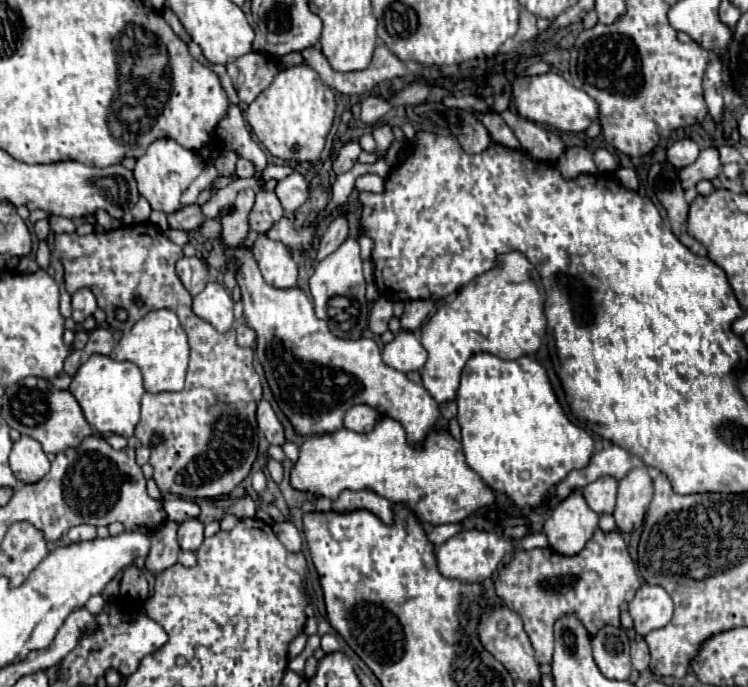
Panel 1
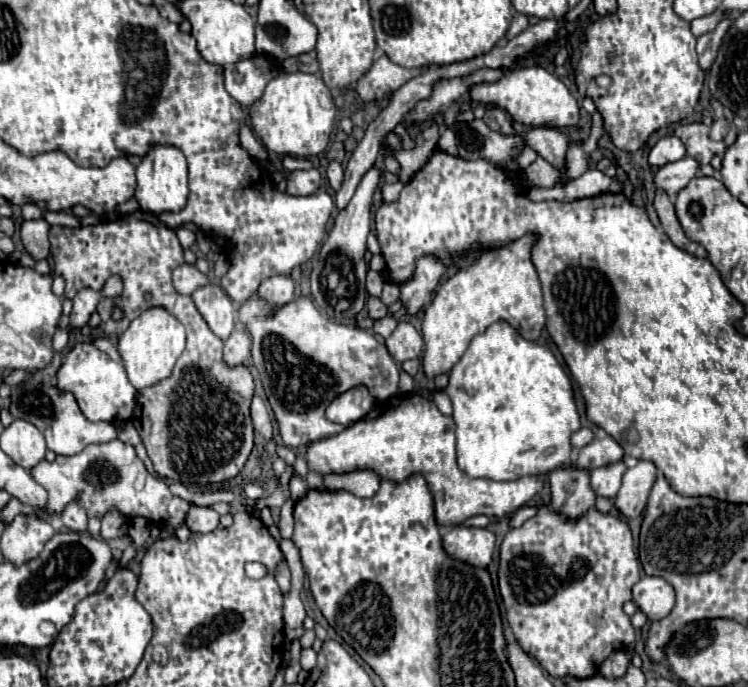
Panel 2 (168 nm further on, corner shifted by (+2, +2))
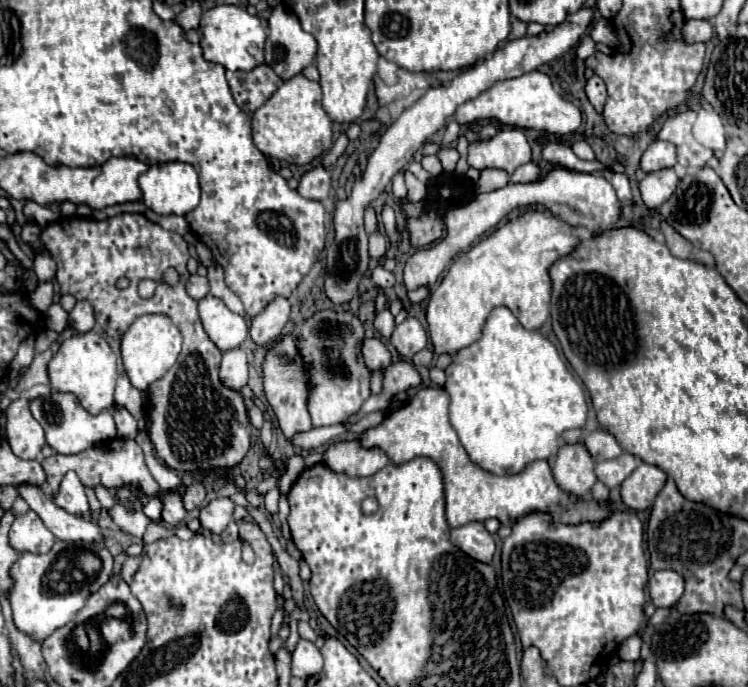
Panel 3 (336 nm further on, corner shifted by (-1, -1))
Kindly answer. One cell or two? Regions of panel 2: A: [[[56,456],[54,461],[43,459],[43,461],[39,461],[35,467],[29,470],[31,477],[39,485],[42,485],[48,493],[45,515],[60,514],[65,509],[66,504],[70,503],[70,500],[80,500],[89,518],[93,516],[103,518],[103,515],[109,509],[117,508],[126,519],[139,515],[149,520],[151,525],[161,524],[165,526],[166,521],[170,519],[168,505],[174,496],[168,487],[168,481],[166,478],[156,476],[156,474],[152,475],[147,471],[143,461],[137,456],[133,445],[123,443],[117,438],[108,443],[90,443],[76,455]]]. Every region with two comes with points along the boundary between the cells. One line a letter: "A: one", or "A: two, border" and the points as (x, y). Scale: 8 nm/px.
A: one

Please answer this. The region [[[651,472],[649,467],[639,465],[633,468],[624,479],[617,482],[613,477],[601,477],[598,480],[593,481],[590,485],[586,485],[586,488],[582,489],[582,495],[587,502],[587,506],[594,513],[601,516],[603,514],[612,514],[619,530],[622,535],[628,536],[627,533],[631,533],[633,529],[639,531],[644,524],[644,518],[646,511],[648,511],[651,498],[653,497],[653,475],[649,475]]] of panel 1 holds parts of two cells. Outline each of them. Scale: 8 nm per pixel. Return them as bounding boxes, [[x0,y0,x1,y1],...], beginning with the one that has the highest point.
[[612,464,654,536],[581,477,618,516]]

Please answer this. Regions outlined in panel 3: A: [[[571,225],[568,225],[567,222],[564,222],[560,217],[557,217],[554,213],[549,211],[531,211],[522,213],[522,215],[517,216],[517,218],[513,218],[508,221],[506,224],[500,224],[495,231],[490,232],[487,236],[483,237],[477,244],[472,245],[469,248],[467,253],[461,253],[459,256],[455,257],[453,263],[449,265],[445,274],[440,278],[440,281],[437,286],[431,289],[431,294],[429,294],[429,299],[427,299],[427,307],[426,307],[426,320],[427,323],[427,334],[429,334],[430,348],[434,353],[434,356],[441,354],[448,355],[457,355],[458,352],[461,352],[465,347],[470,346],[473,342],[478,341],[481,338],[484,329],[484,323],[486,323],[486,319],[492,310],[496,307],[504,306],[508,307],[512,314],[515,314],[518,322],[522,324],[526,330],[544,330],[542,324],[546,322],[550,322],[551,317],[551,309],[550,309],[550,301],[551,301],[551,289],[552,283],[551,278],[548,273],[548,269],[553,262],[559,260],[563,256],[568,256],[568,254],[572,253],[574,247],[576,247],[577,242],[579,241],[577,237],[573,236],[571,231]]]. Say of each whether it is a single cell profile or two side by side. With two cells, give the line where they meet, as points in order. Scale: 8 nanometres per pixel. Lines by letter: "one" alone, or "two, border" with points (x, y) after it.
A: one

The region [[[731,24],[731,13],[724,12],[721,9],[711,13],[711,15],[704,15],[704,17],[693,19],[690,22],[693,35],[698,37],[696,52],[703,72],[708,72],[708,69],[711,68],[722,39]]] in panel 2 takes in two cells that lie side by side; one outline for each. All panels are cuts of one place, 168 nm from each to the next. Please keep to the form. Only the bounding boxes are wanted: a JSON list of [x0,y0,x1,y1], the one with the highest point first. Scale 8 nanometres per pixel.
[[690,9,724,38],[696,12,731,72]]

